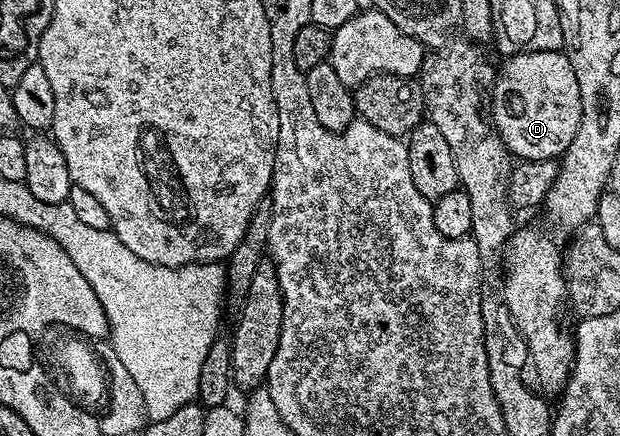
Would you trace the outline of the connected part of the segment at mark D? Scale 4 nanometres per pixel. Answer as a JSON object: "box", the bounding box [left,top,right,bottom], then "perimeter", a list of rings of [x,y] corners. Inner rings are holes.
{"box":[490,50,583,161],"perimeter":[[[523,50],[514,53],[506,64],[497,68],[490,91],[490,120],[494,130],[511,156],[525,161],[555,160],[566,151],[580,125],[583,103],[580,101],[580,85],[572,69],[570,59],[562,51]]]}

